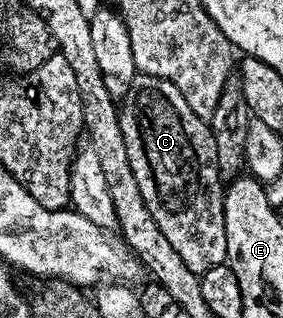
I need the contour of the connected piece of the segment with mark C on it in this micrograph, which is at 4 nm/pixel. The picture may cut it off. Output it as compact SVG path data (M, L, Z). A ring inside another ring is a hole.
M137 73L130 92L119 103L122 140L126 140L126 152L130 155L130 168L134 168L134 180L138 180L138 192L154 216L154 224L162 228L162 236L170 240L170 248L182 256L186 268L196 274L205 274L210 268L227 263L226 228L224 227L224 192L218 174L218 157L215 152L215 136L212 127L186 104L186 96L170 80L158 76Z

